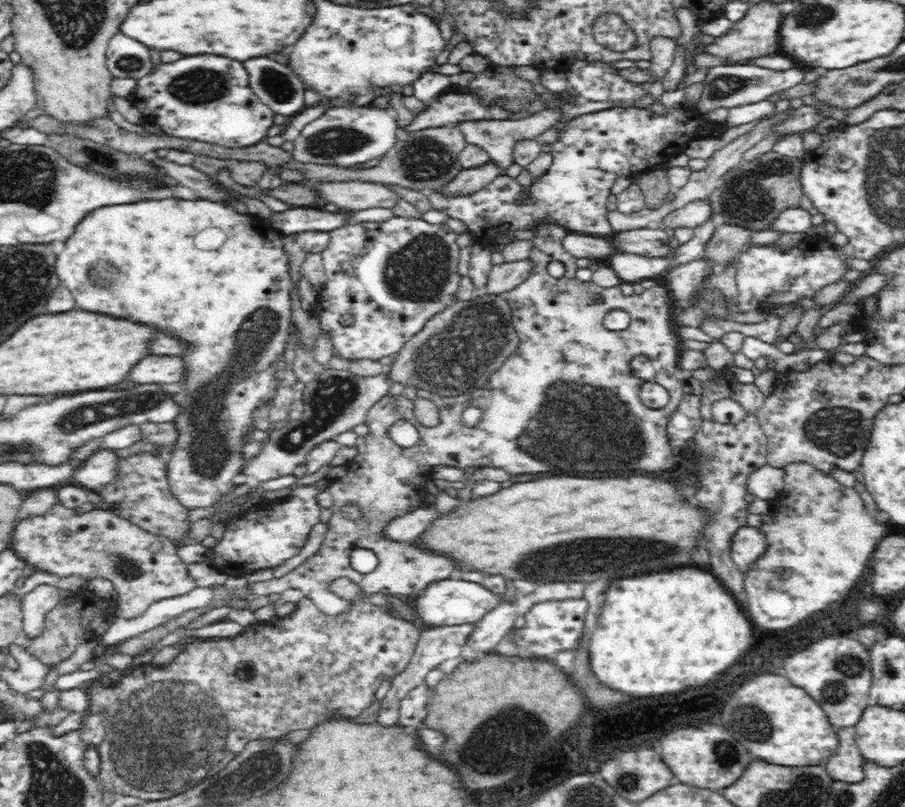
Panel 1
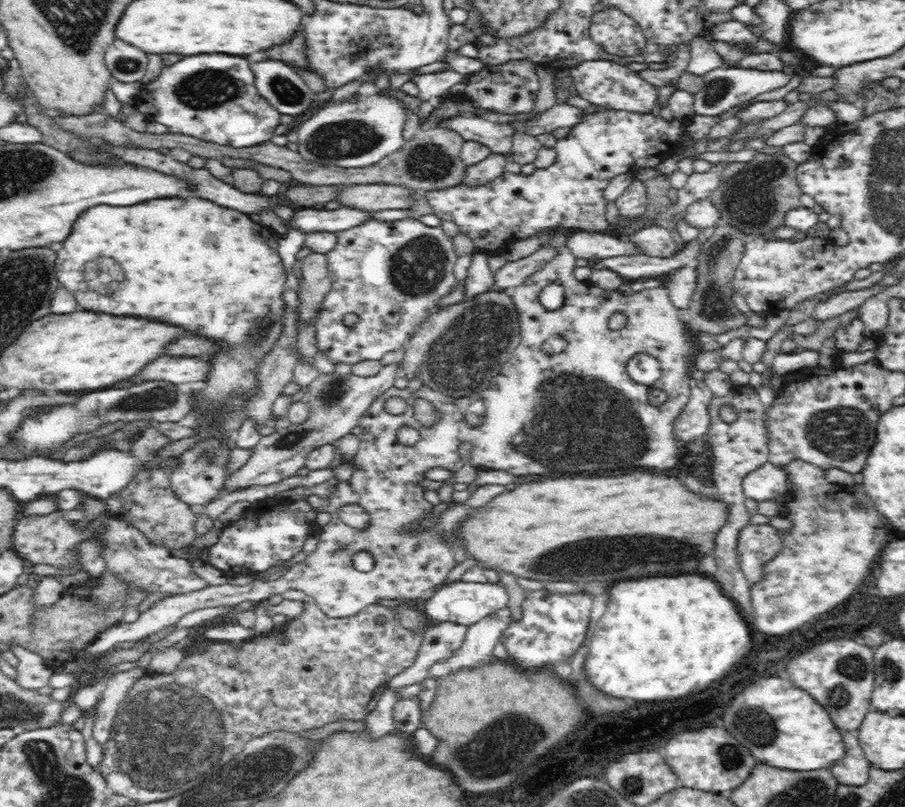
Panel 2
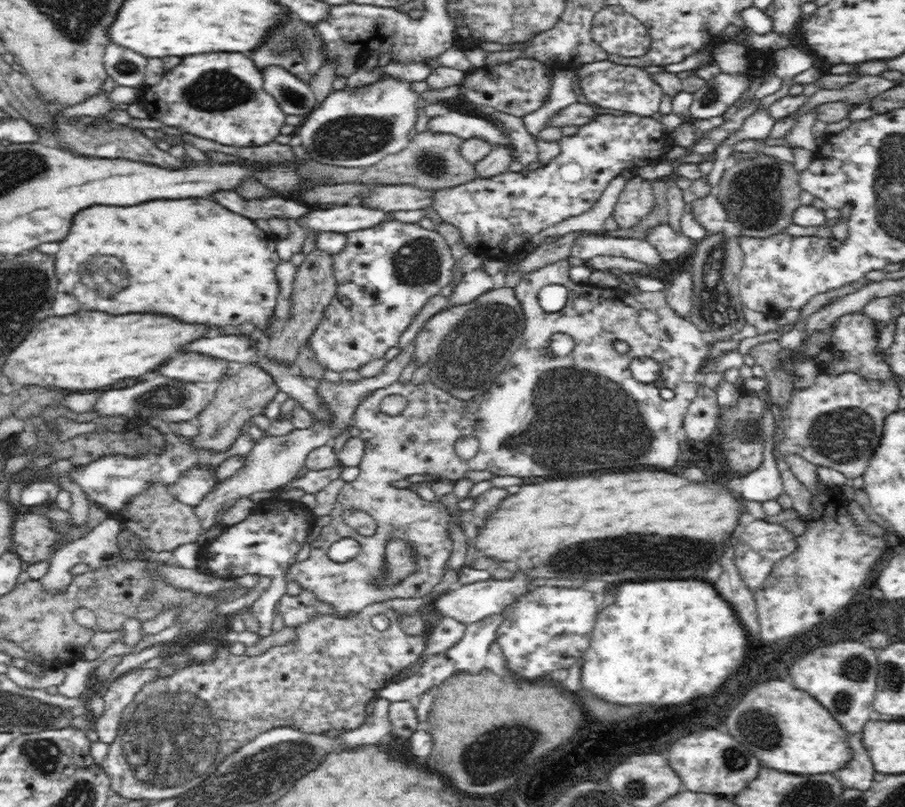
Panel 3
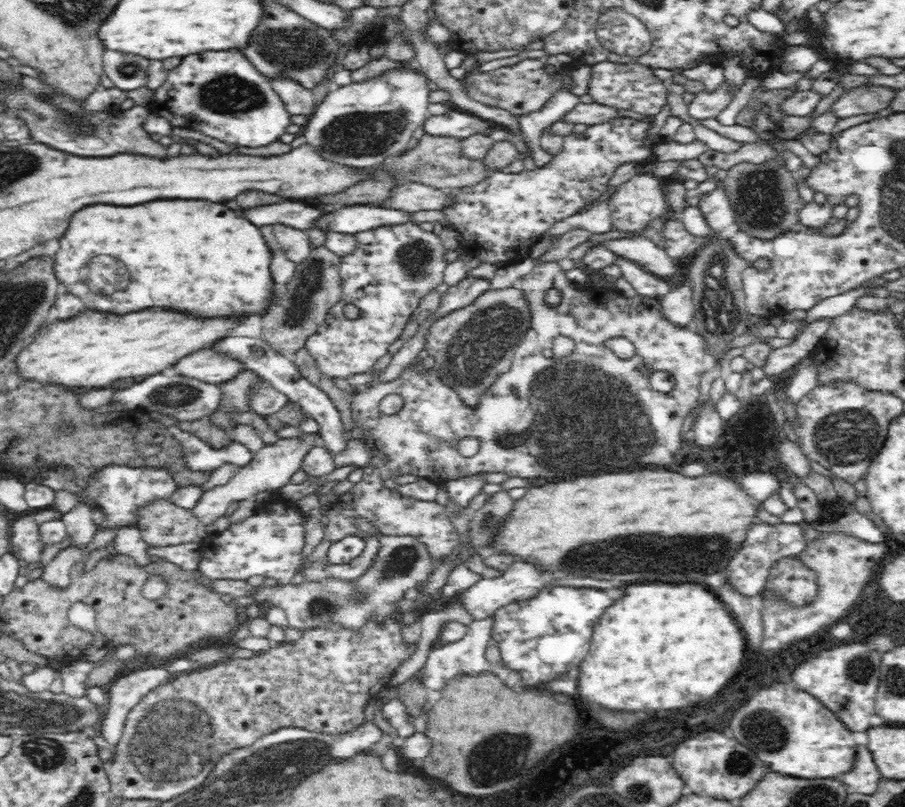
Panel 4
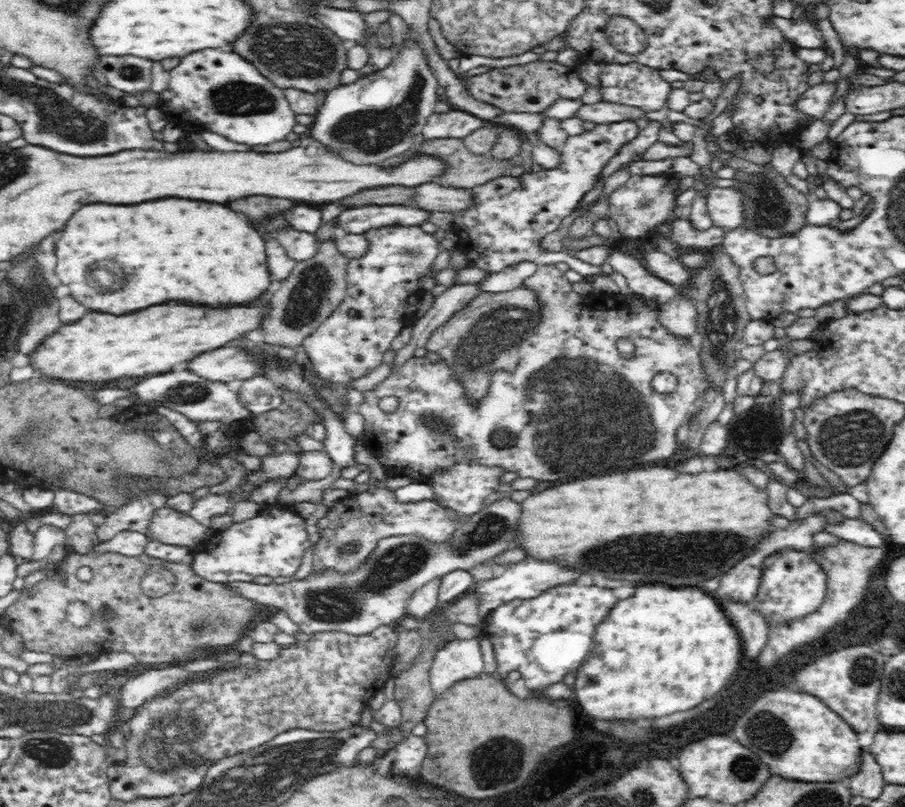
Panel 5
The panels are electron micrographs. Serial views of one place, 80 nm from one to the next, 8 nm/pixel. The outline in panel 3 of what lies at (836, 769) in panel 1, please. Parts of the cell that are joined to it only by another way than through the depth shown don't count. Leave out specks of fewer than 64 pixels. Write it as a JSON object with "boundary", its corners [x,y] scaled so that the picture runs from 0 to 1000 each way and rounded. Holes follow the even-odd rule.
{"boundary":[[[941,910],[939,924],[941,926],[941,942],[935,952],[927,954],[920,960],[931,971],[934,978],[946,980],[962,979],[964,969],[970,957],[966,952],[959,929],[949,911]]]}

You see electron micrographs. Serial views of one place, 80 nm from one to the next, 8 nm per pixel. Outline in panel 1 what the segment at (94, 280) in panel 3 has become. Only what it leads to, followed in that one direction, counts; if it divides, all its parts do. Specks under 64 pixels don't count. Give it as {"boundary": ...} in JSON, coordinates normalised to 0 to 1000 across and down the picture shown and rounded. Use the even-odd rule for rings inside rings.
{"boundary":[[[183,245],[183,248],[164,248],[164,250],[150,250],[144,255],[113,255],[102,260],[93,273],[86,275],[84,285],[80,287],[80,292],[73,297],[71,310],[64,315],[61,332],[62,340],[66,347],[66,352],[71,356],[75,354],[75,359],[80,362],[84,369],[86,382],[97,384],[97,387],[110,387],[110,389],[119,389],[119,392],[128,392],[128,394],[146,394],[150,399],[159,399],[159,401],[172,401],[181,409],[186,409],[188,414],[197,414],[201,421],[208,421],[208,436],[203,439],[201,445],[208,452],[208,463],[203,468],[203,481],[194,488],[190,488],[190,494],[194,499],[199,499],[199,513],[192,520],[192,527],[197,529],[199,540],[194,545],[194,558],[189,565],[189,572],[186,579],[186,597],[190,613],[197,617],[199,623],[206,629],[229,629],[234,627],[250,615],[252,610],[259,607],[264,600],[263,590],[266,580],[272,575],[272,570],[267,564],[269,538],[276,532],[281,532],[277,525],[278,509],[287,499],[303,493],[305,483],[302,483],[304,475],[304,458],[299,455],[303,445],[312,441],[316,424],[320,419],[322,405],[322,378],[320,378],[320,340],[318,338],[319,323],[318,316],[314,314],[312,291],[305,285],[287,285],[287,280],[292,280],[287,273],[278,270],[278,268],[270,268],[263,265],[256,255],[245,255],[232,248],[192,248],[192,245]],[[287,382],[296,382],[294,389],[283,387]],[[274,389],[278,389],[278,394],[287,394],[287,397],[278,397],[274,399]]]}

